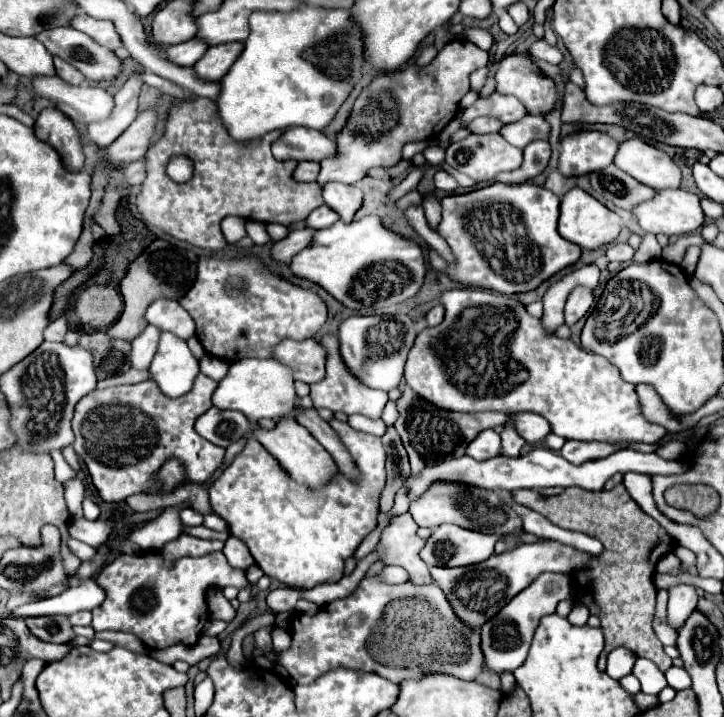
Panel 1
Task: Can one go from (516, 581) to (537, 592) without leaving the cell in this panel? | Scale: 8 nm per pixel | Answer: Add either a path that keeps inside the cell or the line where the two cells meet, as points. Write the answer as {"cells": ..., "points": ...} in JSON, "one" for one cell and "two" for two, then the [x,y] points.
{"cells":"two","points":[[480,629],[504,609],[519,592],[530,586],[541,574],[547,572],[569,574]]}

